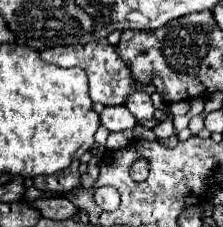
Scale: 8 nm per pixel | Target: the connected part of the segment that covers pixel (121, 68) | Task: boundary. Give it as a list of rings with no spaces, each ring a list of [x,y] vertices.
[[[105,39],[95,41],[87,45],[73,45],[73,47],[53,47],[41,51],[41,59],[55,63],[59,67],[81,67],[89,77],[89,97],[91,101],[99,101],[103,105],[123,105],[125,97],[133,91],[145,91],[155,93],[155,85],[137,85],[137,81],[131,77],[131,71],[123,65],[123,59],[119,57],[117,49]]]

